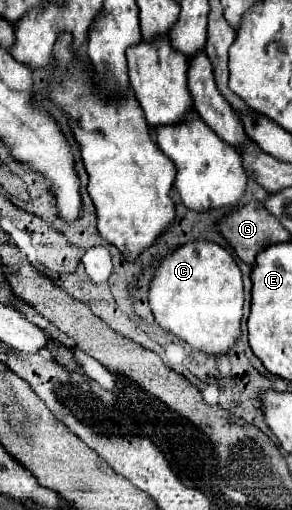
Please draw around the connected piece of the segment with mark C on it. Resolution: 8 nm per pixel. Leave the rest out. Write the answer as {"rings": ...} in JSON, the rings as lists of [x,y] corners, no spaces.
{"rings":[[[192,241],[168,253],[150,281],[148,301],[162,329],[208,355],[226,355],[240,335],[242,273],[234,257],[218,243]]]}

